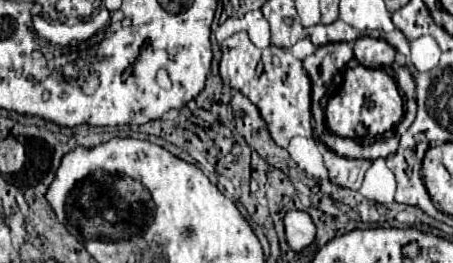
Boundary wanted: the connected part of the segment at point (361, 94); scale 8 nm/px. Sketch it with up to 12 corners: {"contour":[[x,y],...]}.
{"contour":[[349,67],[325,109],[333,135],[381,137],[403,119],[391,75]]}

